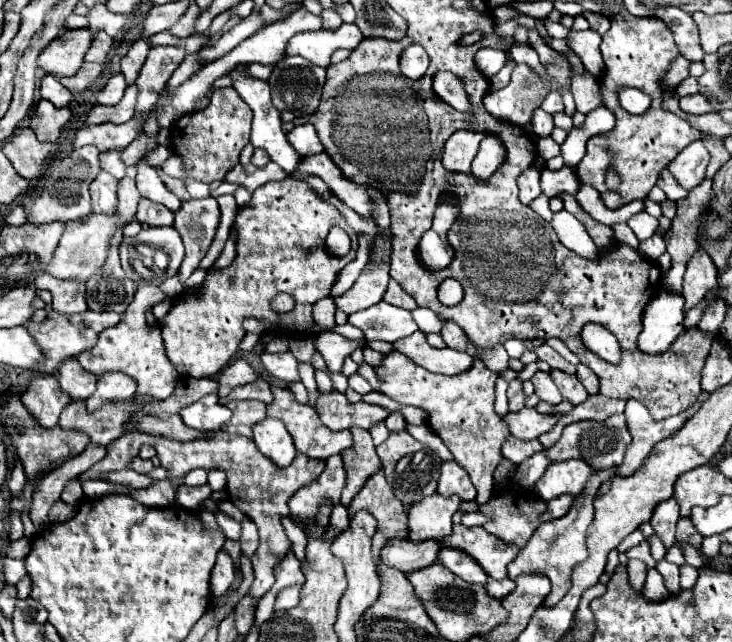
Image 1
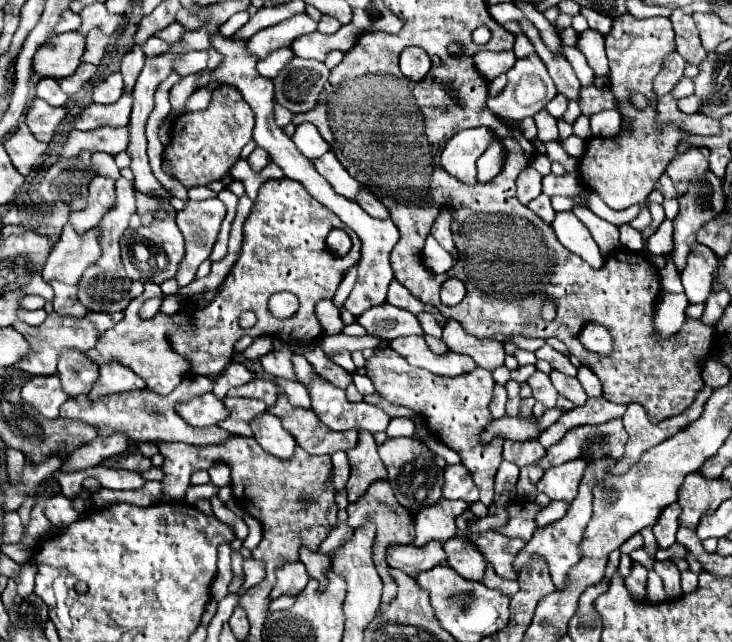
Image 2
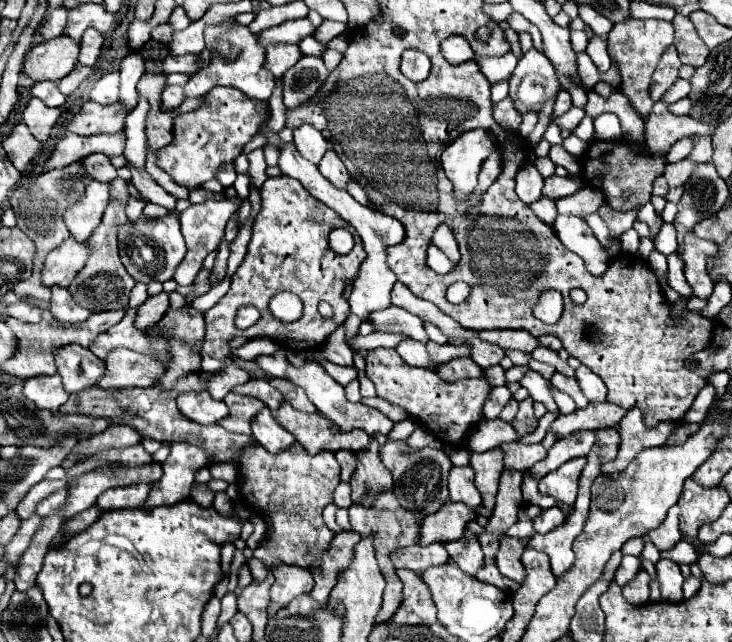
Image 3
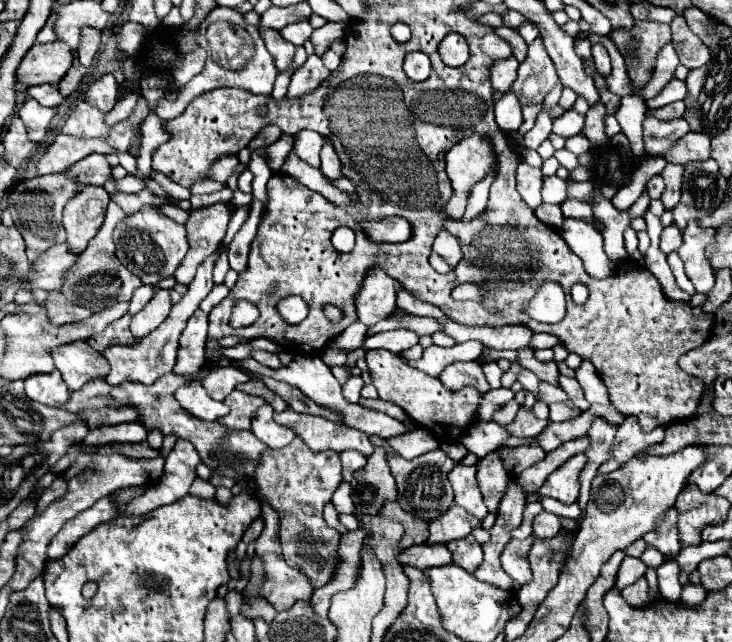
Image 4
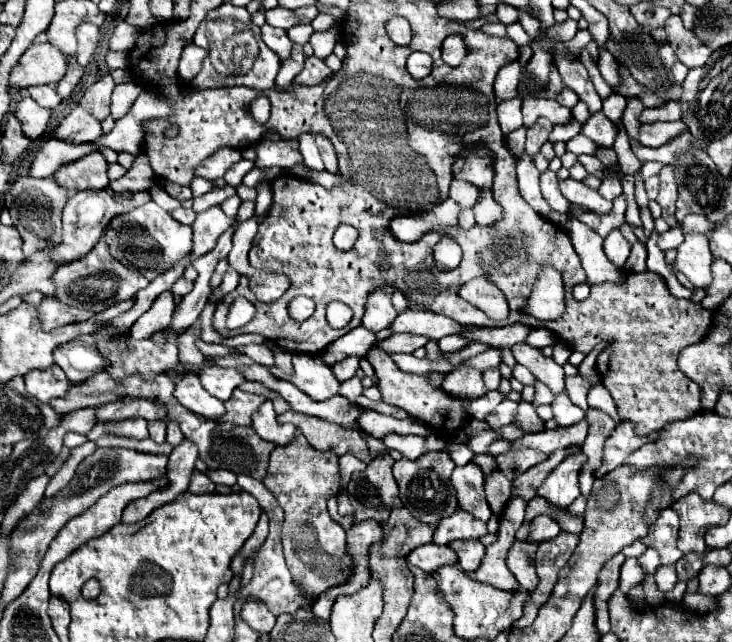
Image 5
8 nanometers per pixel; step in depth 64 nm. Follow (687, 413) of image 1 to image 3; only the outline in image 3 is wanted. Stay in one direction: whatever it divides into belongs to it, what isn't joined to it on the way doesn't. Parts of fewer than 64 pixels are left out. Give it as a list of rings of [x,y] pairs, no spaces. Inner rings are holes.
[[[706,384],[702,388],[702,392],[699,392],[698,398],[694,400],[692,408],[688,410],[688,414],[684,416],[684,420],[688,422],[702,422],[706,416],[708,416],[708,410],[712,408],[716,400],[716,392],[714,392],[714,386],[712,384]],[[632,408],[626,412],[624,420],[618,426],[620,432],[620,448],[618,456],[612,462],[602,464],[602,474],[612,474],[612,472],[622,472],[630,460],[636,458],[638,452],[644,448],[654,448],[654,446],[664,446],[672,428],[676,422],[662,422],[656,428],[646,428],[642,422],[642,412]]]

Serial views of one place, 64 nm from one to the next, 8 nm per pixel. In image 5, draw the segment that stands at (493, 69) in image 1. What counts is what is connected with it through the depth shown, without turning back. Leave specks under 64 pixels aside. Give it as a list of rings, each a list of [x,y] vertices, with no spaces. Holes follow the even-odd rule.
[[[510,62],[504,68],[500,68],[496,82],[494,82],[494,92],[498,100],[512,100],[518,96],[518,76],[520,76],[520,62]]]

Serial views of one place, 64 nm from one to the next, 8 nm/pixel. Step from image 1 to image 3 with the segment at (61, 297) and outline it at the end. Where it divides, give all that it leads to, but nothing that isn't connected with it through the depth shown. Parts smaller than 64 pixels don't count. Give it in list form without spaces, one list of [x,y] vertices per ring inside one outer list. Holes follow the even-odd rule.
[[[52,288],[50,312],[60,322],[82,322],[90,316],[88,310],[84,310],[72,300],[72,294],[66,288]]]

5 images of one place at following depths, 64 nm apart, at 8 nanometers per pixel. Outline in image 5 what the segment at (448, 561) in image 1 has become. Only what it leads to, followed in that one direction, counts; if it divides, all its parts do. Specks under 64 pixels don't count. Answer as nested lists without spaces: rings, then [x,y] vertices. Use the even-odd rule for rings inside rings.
[[[456,540],[448,544],[458,554],[458,564],[464,570],[476,570],[486,554],[486,548],[478,540]]]

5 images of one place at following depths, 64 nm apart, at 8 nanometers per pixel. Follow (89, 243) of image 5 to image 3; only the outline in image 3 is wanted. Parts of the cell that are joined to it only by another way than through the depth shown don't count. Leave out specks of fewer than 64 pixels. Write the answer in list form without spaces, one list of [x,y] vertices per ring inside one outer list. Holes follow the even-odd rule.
[[[90,180],[84,196],[64,212],[64,222],[76,242],[86,242],[90,232],[100,224],[110,200],[110,184]]]

